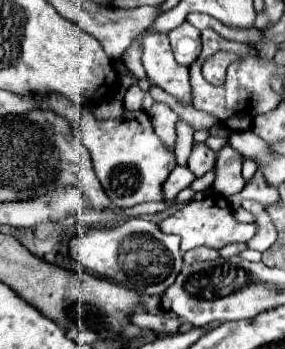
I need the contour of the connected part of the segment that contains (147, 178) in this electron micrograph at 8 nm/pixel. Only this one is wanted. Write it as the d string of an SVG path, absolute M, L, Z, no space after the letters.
M89 112L85 118L81 118L81 126L77 126L75 136L83 142L83 146L87 146L93 160L93 170L113 206L131 208L147 200L163 200L161 186L175 168L175 156L171 156L159 142L157 134L153 134L147 114L133 112L125 118L97 120Z

